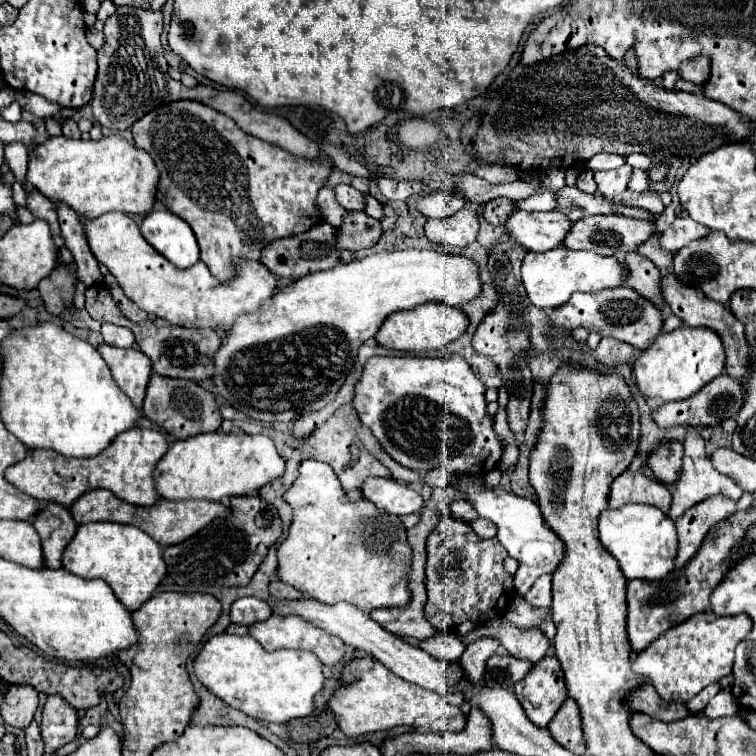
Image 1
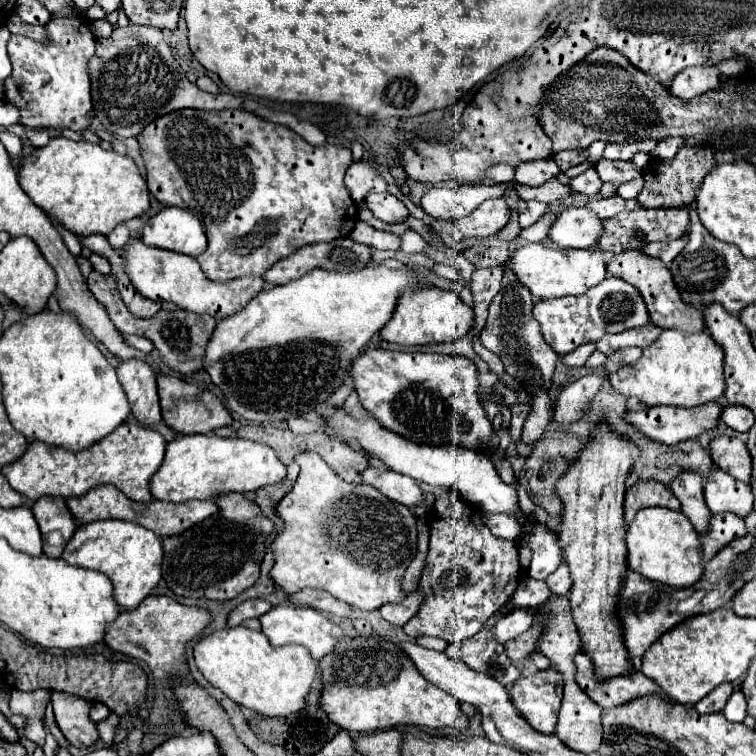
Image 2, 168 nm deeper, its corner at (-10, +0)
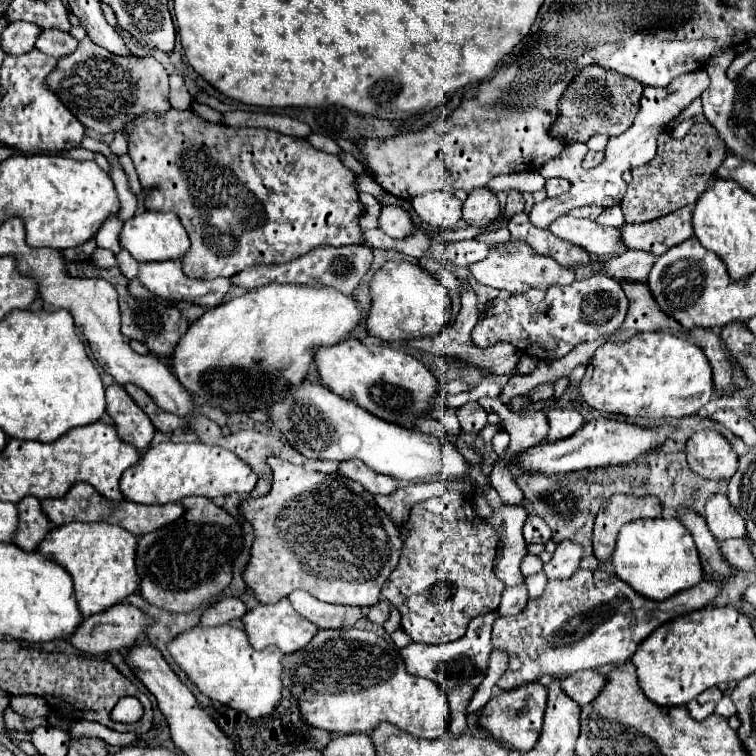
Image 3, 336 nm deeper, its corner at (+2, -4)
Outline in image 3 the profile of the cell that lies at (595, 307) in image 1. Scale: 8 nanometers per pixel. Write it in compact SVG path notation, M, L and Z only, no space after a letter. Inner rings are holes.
M596 274L584 280L576 280L570 286L528 290L506 300L504 296L492 300L486 316L480 318L472 330L472 342L480 348L492 346L496 342L510 342L520 352L550 362L564 358L574 346L582 342L594 342L600 336L616 332L624 324L626 312L628 298L622 286L604 274Z

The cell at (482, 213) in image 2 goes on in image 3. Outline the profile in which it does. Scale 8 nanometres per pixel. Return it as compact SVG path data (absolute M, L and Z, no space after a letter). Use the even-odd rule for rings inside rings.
M488 188L472 190L464 202L462 208L462 218L476 228L486 228L492 222L496 222L500 216L500 204Z

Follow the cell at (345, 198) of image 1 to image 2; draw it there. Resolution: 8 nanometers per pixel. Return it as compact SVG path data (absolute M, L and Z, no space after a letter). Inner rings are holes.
M370 194L366 196L366 204L372 214L386 224L400 224L410 216L408 208L392 194Z

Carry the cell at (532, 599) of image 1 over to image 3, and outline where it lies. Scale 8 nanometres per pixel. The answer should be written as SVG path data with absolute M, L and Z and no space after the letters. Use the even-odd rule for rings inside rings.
M564 540L558 544L556 552L552 554L550 562L544 564L544 572L548 576L548 580L566 580L570 578L582 560L582 546L572 542L572 540Z

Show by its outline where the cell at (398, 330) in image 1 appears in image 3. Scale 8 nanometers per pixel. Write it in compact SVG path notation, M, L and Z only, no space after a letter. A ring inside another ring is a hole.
M386 262L370 282L372 308L366 320L368 334L382 342L402 342L438 336L452 318L452 302L446 288L412 262Z

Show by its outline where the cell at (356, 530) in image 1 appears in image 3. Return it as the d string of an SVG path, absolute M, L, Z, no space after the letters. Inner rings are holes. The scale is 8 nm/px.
M270 456L268 458L268 464L272 466L272 472L274 472L274 484L272 484L272 490L268 496L262 496L262 498L256 498L256 500L244 500L240 504L240 512L246 516L246 520L254 526L254 544L252 544L252 556L250 556L250 562L244 570L244 580L248 584L248 588L254 592L254 596L262 602L262 604L272 604L272 602L278 602L280 598L288 596L290 592L294 590L306 590L310 592L314 598L322 600L322 602L330 602L330 604L344 604L344 606L358 606L358 608L370 608L370 606L376 606L380 602L380 592L382 592L382 586L384 582L388 580L390 572L398 566L398 558L402 554L402 538L400 538L400 530L396 528L396 524L386 516L386 512L376 504L374 496L368 494L360 484L344 478L342 474L318 474L318 472L308 472L304 466L298 466L298 464L292 464L292 462L286 462L286 460L280 460L280 458L274 458Z

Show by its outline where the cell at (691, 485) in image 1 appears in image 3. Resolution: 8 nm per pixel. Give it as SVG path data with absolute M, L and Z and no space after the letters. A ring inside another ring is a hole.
M714 494L704 506L704 518L708 522L710 532L716 540L728 538L742 538L746 536L744 518L740 518L736 506L728 502L726 494Z

